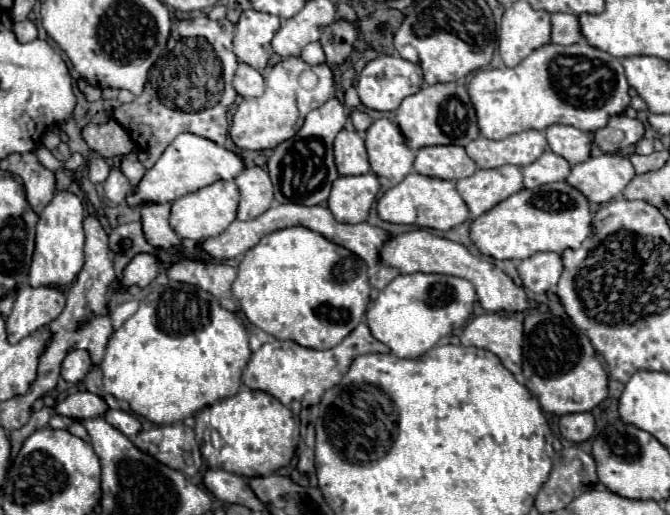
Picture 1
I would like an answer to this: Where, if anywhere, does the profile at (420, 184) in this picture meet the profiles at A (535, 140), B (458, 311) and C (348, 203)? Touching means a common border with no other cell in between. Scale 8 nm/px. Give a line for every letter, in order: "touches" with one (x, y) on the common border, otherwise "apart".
A: apart
B: apart
C: touches (376, 199)

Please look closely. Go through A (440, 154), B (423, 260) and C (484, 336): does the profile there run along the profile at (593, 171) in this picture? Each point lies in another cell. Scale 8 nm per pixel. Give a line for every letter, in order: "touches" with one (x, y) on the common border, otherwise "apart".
A: apart
B: apart
C: apart

